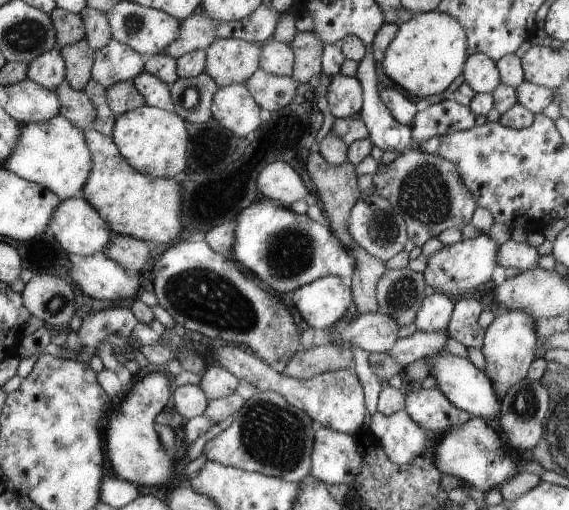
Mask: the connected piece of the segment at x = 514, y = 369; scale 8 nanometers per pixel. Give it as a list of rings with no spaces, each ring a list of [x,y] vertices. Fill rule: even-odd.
[[[505,310],[503,315],[495,318],[486,328],[481,348],[487,365],[484,372],[491,380],[499,401],[527,375],[529,365],[535,359],[535,349],[537,349],[535,332],[533,318],[519,310]]]

